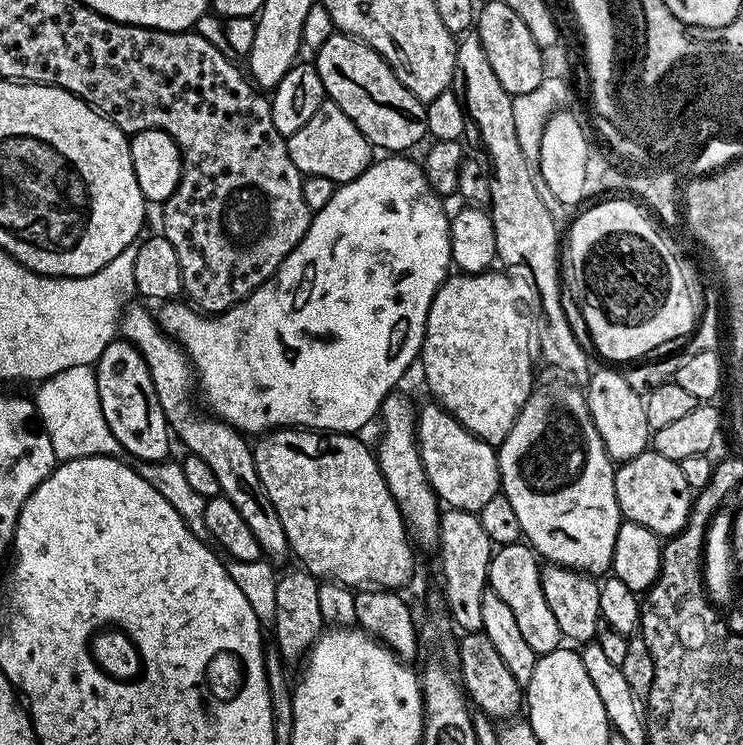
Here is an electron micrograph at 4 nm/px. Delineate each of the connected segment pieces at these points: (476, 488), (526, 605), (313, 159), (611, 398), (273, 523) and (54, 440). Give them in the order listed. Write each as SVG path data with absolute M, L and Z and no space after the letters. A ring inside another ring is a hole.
M431 403L424 409L421 407L416 418L416 443L420 446L420 461L426 478L432 491L449 509L479 514L482 506L500 492L497 449L468 431L439 403Z
M517 542L514 544L505 544L497 547L491 555L488 564L488 581L491 591L498 594L498 598L502 598L502 602L506 602L506 606L510 606L510 610L514 610L514 618L518 618L519 629L526 638L526 642L530 642L530 646L538 654L553 652L555 648L561 647L562 635L558 622L554 618L554 614L550 610L550 606L546 602L546 594L540 585L540 577L542 575L541 565L536 565L538 556L535 551L527 543Z
M331 102L321 104L319 110L294 135L287 137L287 142L288 154L296 169L304 176L321 176L334 182L347 182L363 174L374 160L374 149L367 138L347 114Z
M604 368L601 372L593 371L586 385L588 401L586 407L592 417L592 425L604 443L604 449L613 461L623 462L632 460L640 452L645 451L650 444L650 429L646 422L644 400L626 382L619 371L611 372Z
M144 308L123 309L122 319L118 325L118 332L129 344L134 344L144 356L146 366L150 370L150 378L154 382L156 397L168 420L168 427L182 443L188 447L187 451L193 456L200 456L214 475L218 478L221 493L242 514L246 526L258 538L261 553L273 565L280 566L284 559L289 559L288 539L286 530L282 526L282 518L278 518L278 510L274 510L274 502L270 502L270 494L266 494L266 486L262 486L260 472L255 469L255 458L250 444L244 440L237 429L225 424L219 418L207 420L204 416L196 416L192 409L192 384L194 388L194 372L190 367L190 360L182 351L179 344L160 327L157 317L152 316Z
M70 366L70 370L49 376L37 388L40 389L34 395L36 415L40 417L40 425L48 435L57 461L81 460L87 456L111 456L117 451L114 434L102 414L95 367Z

